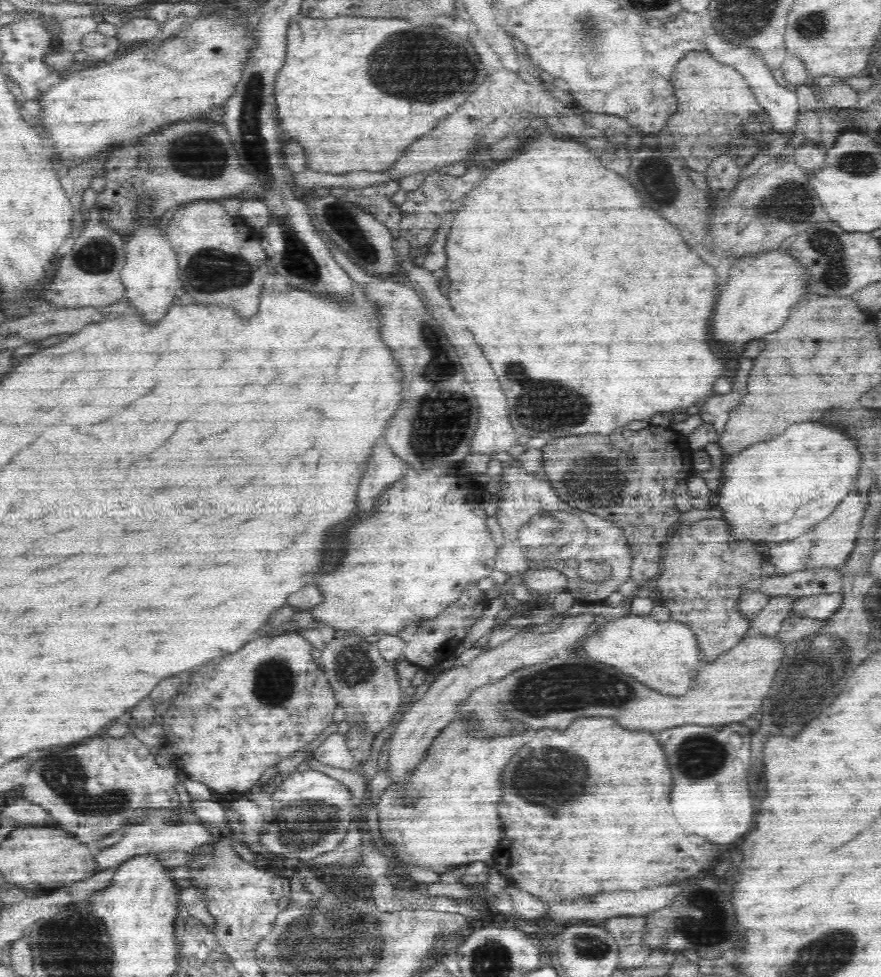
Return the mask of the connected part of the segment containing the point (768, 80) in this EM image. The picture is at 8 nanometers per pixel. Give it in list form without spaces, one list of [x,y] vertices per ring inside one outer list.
[[[710,32],[710,38],[708,38],[708,44],[706,48],[720,58],[720,62],[726,62],[726,64],[734,64],[738,66],[738,72],[744,74],[752,86],[752,92],[756,94],[758,98],[758,104],[764,108],[766,117],[772,128],[772,133],[776,135],[788,136],[788,138],[796,138],[797,132],[795,131],[796,125],[798,124],[798,101],[796,93],[792,92],[786,84],[780,84],[777,81],[774,82],[775,78],[773,74],[766,74],[766,68],[762,66],[762,62],[750,62],[750,58],[746,58],[746,50],[734,50],[734,46],[726,46],[726,42],[722,42],[720,38],[714,38],[714,32]]]

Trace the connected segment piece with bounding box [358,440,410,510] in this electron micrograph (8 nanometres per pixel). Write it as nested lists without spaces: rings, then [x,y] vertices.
[[[378,440],[372,446],[372,454],[366,460],[366,468],[362,472],[360,484],[358,484],[358,504],[362,510],[370,508],[370,502],[374,502],[374,494],[380,494],[386,490],[388,484],[404,476],[404,472],[410,466],[400,460],[386,444],[384,440]]]

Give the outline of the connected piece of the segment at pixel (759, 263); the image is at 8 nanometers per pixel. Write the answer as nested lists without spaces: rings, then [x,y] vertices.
[[[776,250],[749,259],[742,259],[732,266],[724,292],[720,294],[712,312],[712,338],[726,358],[738,358],[750,340],[762,338],[780,330],[786,324],[790,306],[800,298],[802,282],[798,282],[798,268],[786,253]]]

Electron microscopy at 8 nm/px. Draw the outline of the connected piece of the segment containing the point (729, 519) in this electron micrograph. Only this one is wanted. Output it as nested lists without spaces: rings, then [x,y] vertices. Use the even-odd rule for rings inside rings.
[[[804,422],[790,426],[782,436],[770,442],[758,442],[738,454],[725,455],[720,469],[721,485],[711,502],[712,507],[722,510],[719,520],[726,529],[726,536],[730,540],[770,546],[798,538],[826,518],[826,514],[832,514],[834,506],[838,506],[838,502],[842,502],[842,498],[852,490],[854,474],[858,474],[858,450],[854,450],[854,442],[838,430]]]

